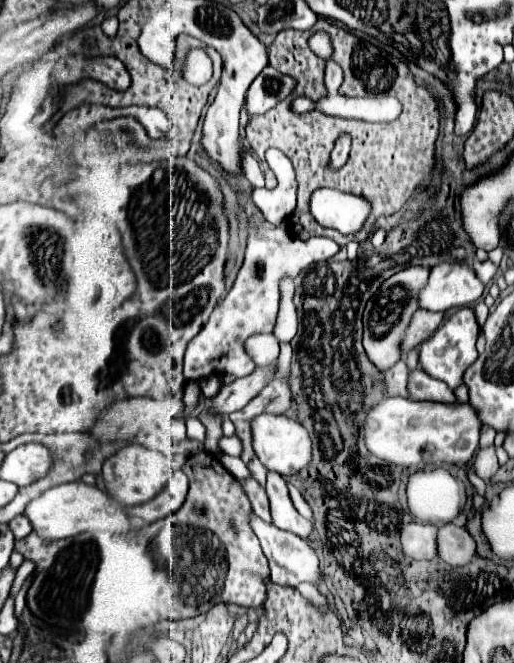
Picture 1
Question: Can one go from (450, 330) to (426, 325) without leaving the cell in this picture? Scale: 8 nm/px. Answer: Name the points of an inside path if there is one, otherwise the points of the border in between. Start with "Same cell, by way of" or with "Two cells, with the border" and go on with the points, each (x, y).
Two cells, with the border (418, 348), (424, 340), (427, 340), (436, 332), (441, 323), (443, 323), (444, 318)

